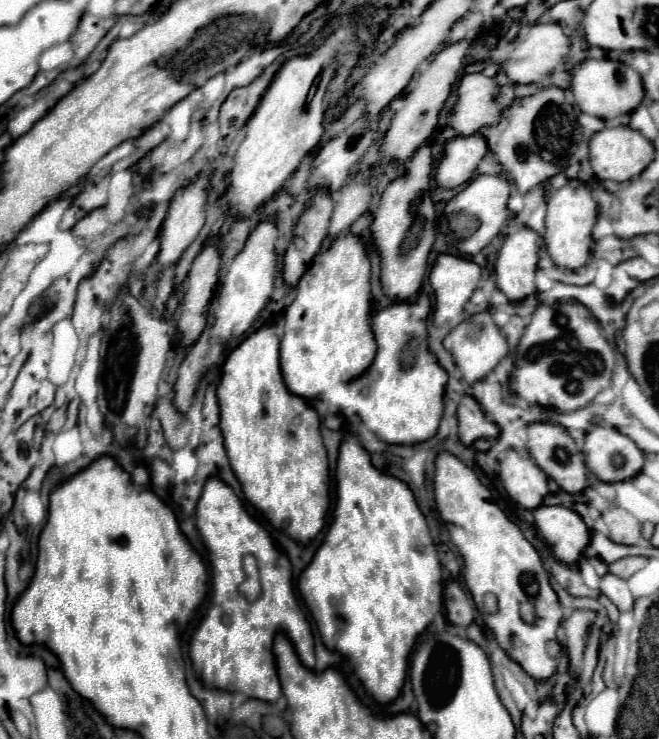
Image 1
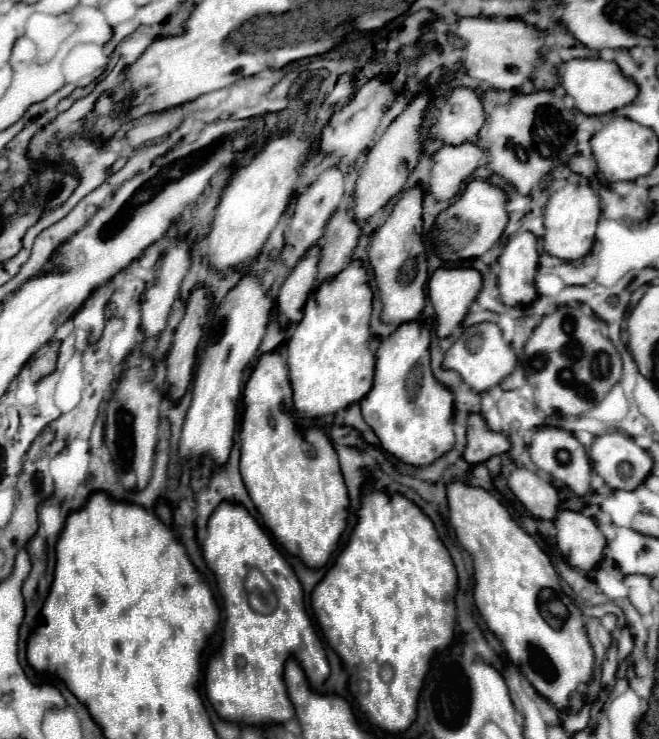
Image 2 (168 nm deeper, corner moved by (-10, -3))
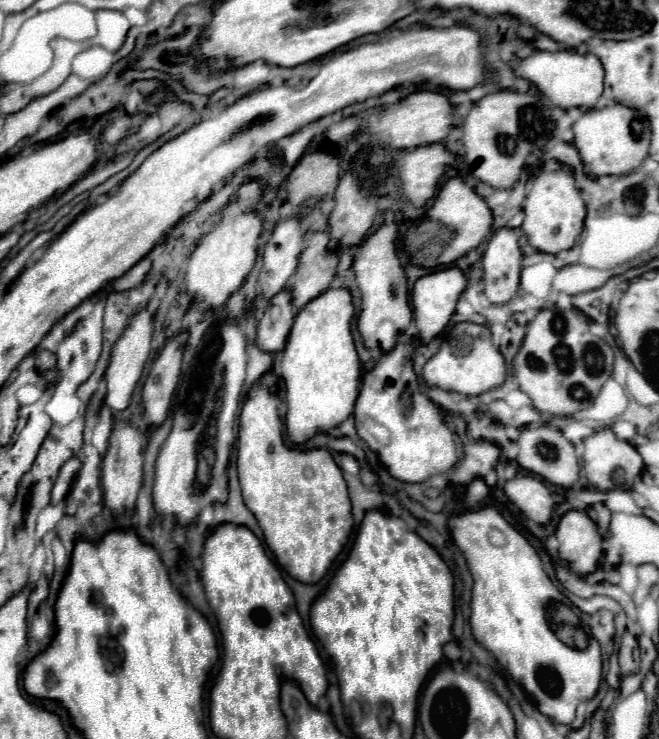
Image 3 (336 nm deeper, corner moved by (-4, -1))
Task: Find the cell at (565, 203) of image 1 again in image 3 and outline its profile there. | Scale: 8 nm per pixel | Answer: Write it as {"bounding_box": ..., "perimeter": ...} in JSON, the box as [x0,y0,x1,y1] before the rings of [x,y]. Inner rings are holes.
{"bounding_box":[522,172,586,254],"perimeter":[[[540,172],[534,180],[534,186],[524,202],[524,224],[522,230],[526,232],[526,238],[532,248],[546,252],[546,254],[558,254],[562,250],[570,250],[576,244],[576,238],[582,232],[584,218],[586,218],[586,206],[580,196],[580,190],[574,184],[574,178],[570,172]]]}

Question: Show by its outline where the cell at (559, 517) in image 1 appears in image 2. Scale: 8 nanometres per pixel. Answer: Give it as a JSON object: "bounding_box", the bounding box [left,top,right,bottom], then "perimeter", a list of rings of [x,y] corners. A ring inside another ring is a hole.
{"bounding_box":[554,510,606,572],"perimeter":[[[562,510],[554,524],[558,530],[556,542],[566,562],[584,572],[594,570],[602,560],[606,546],[606,538],[596,522],[582,512]]]}

